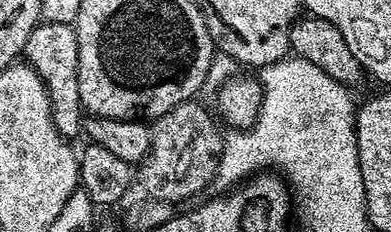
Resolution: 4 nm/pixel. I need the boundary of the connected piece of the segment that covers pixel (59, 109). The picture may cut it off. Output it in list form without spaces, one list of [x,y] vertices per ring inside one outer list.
[[[44,20],[26,38],[23,59],[36,71],[38,78],[48,91],[54,126],[58,134],[65,138],[80,136],[84,127],[86,113],[78,98],[78,38],[72,24]]]

